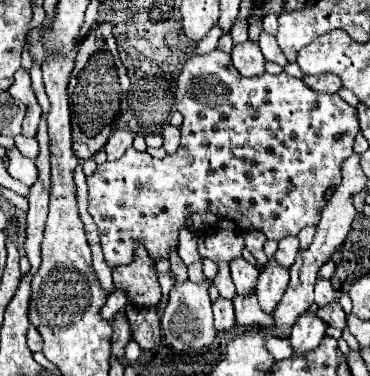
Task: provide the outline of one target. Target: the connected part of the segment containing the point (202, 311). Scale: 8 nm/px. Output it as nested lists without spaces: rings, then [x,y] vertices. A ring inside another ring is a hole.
[[[203,260],[203,282],[191,282],[185,280],[181,284],[175,284],[169,292],[169,300],[167,306],[163,310],[163,318],[161,318],[161,326],[163,326],[163,334],[165,340],[175,348],[175,350],[199,350],[203,346],[209,346],[215,338],[215,328],[213,328],[213,312],[212,302],[208,295],[209,286],[215,278],[217,266],[213,260]]]

